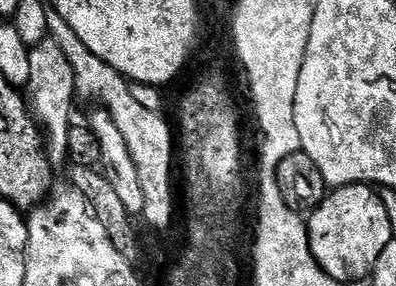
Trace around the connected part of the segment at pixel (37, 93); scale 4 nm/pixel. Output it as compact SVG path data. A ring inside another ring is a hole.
M50 37L30 47L28 60L30 61L30 75L25 88L29 106L34 119L44 130L50 163L57 167L69 158L69 131L73 124L71 112L73 102L75 103L77 98L74 73L67 56L59 48L59 44Z

